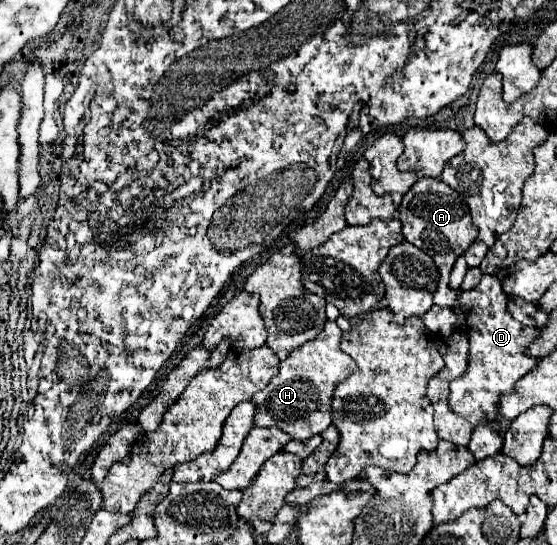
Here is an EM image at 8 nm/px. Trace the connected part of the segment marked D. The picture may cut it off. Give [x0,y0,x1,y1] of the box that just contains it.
[450,275,540,433]

